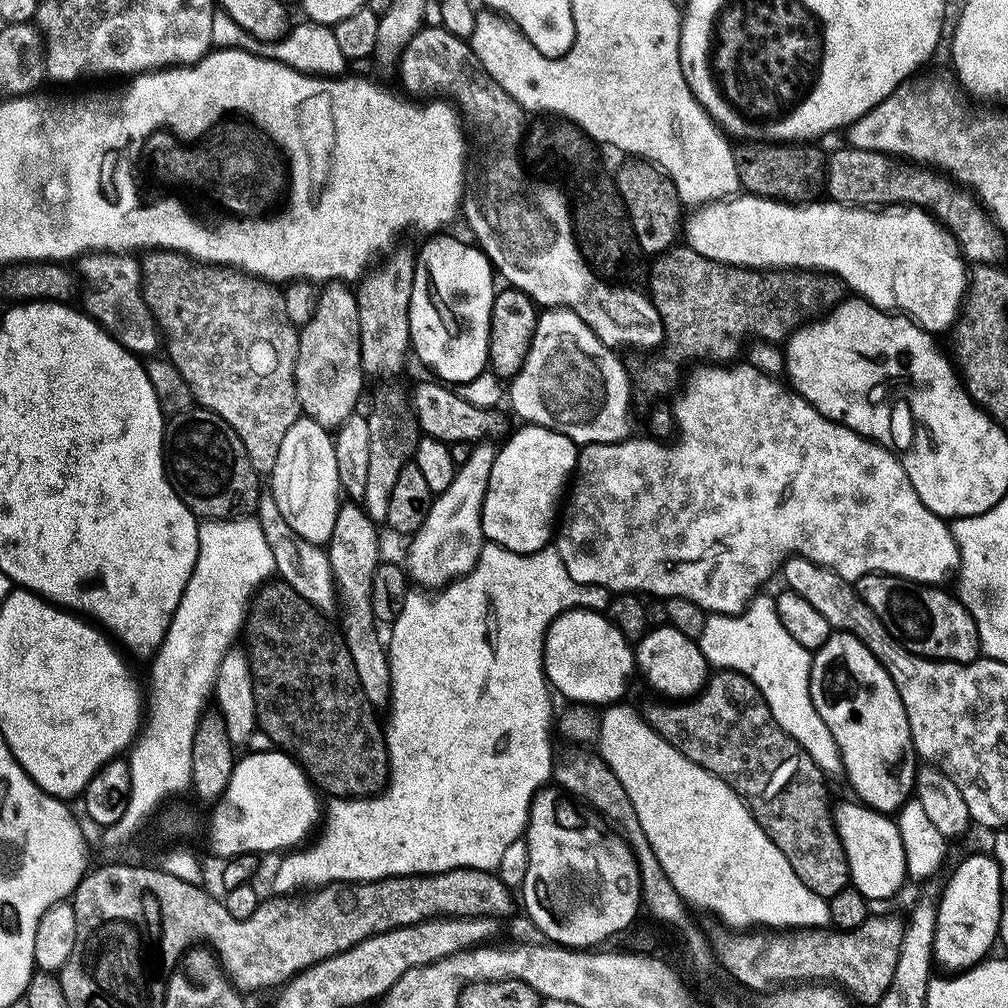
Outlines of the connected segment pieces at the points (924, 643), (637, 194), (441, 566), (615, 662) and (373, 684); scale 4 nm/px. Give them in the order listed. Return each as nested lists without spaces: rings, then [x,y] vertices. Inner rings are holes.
[[[879,572],[863,576],[855,581],[856,593],[878,614],[878,618],[890,630],[890,634],[903,644],[910,654],[927,660],[941,660],[951,664],[972,664],[981,659],[980,635],[976,619],[967,606],[955,595],[940,586],[916,584],[897,576],[885,576]]]
[[[635,158],[627,161],[614,176],[616,187],[634,226],[634,234],[642,246],[645,257],[655,258],[677,247],[682,236],[682,201],[674,182],[669,180],[655,164]],[[678,239],[678,240],[676,240]]]
[[[477,443],[470,454],[470,462],[457,467],[454,486],[433,499],[432,509],[422,530],[418,530],[409,543],[413,544],[408,548],[406,571],[413,585],[440,590],[461,576],[470,575],[476,568],[486,543],[482,530],[482,510],[498,451],[497,445],[488,443]]]
[[[575,610],[563,613],[552,625],[549,626],[548,637],[545,642],[544,674],[549,685],[557,693],[561,692],[566,701],[575,704],[601,706],[615,706],[625,699],[628,692],[628,683],[638,672],[636,653],[633,645],[625,638],[607,615],[589,610]]]
[[[345,503],[340,510],[340,517],[334,526],[332,542],[327,549],[330,566],[334,570],[336,591],[342,601],[342,608],[348,611],[344,618],[342,636],[354,658],[358,678],[370,698],[373,708],[384,710],[389,707],[392,698],[392,665],[387,647],[380,645],[378,621],[372,605],[374,574],[380,569],[380,536],[376,533],[377,521],[369,519],[359,503]]]

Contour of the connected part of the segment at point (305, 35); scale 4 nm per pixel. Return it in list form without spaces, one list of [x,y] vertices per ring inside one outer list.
[[[217,11],[214,18],[213,45],[217,49],[236,48],[240,52],[249,52],[255,56],[265,56],[267,60],[276,60],[279,64],[290,66],[294,70],[304,72],[307,76],[322,76],[325,78],[340,78],[349,71],[350,62],[346,54],[338,46],[338,38],[335,31],[328,26],[307,26],[308,28],[293,27],[286,39],[278,44],[264,44],[258,38],[246,34],[234,18],[227,16],[225,12]]]

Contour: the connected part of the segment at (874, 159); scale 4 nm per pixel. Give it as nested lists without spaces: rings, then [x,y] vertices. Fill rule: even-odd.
[[[844,146],[841,152],[829,155],[826,160],[826,192],[835,203],[857,208],[882,209],[889,206],[924,208],[932,213],[952,233],[965,261],[973,265],[1001,263],[1004,256],[1005,237],[992,223],[992,217],[967,191],[961,190],[947,175],[939,171],[923,172],[923,167],[913,166],[899,159],[877,152]]]

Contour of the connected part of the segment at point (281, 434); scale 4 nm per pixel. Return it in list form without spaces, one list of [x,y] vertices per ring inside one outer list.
[[[159,250],[145,255],[142,260],[142,271],[144,273],[144,297],[152,313],[156,316],[163,339],[166,341],[166,356],[171,360],[173,366],[186,378],[190,390],[194,390],[194,398],[197,405],[218,414],[222,422],[230,422],[230,426],[242,438],[242,446],[246,446],[246,454],[250,454],[250,462],[254,470],[261,477],[271,477],[275,464],[278,463],[278,453],[282,450],[282,441],[290,429],[302,419],[300,410],[300,399],[298,398],[298,386],[296,385],[296,363],[298,362],[298,350],[300,349],[300,332],[294,322],[290,322],[290,314],[286,312],[284,292],[275,284],[269,284],[267,280],[258,280],[254,276],[246,276],[235,268],[222,268],[210,264],[198,264],[187,256],[181,256],[178,252],[161,252]]]

